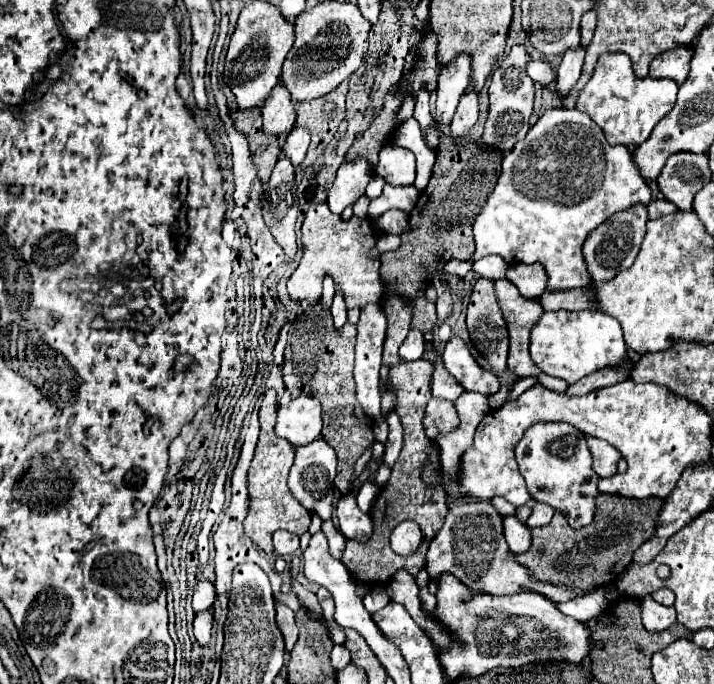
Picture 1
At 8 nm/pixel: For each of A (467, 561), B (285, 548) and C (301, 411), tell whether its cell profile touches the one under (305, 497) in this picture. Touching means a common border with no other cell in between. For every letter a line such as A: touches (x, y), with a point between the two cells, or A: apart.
A: apart
B: apart
C: touches (308, 443)

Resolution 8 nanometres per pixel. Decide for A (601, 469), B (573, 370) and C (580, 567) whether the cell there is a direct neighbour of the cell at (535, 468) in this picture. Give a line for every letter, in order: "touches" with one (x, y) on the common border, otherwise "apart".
A: touches (592, 458)
B: apart
C: touches (587, 524)

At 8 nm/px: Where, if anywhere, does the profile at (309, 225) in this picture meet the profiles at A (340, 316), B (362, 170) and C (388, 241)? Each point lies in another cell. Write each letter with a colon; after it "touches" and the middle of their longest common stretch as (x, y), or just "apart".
A: touches (343, 298)
B: touches (331, 210)
C: touches (373, 245)

